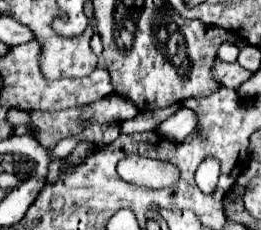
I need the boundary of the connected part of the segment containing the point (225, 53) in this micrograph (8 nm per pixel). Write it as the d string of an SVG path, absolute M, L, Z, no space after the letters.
M222 43L220 46L217 57L224 62L236 62L239 55L239 49L235 44Z

